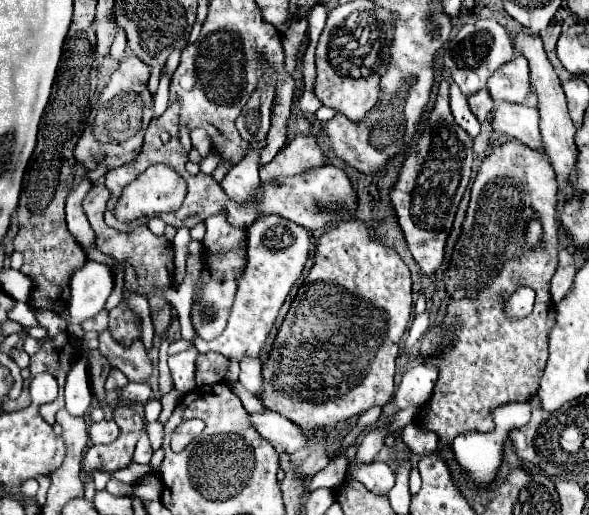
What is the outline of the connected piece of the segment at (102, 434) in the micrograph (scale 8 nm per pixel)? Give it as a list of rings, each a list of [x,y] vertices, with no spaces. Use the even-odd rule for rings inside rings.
[[[98,421],[90,427],[90,441],[92,443],[112,443],[118,437],[118,425],[114,421]]]

